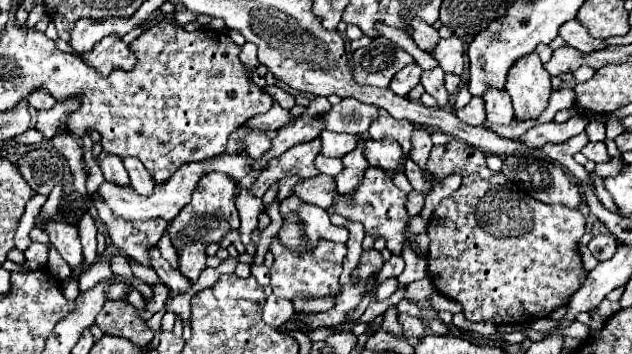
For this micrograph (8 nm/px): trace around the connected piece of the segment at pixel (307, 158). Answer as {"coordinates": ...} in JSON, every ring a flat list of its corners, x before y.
{"coordinates":[[321,140,315,142,303,142,293,146,289,152,285,152,279,158,273,158,265,170,261,170,261,176,255,180,251,194,261,198,275,182,279,182,285,176,299,176,299,178,313,178,319,174,315,168,315,156,321,150]]}

